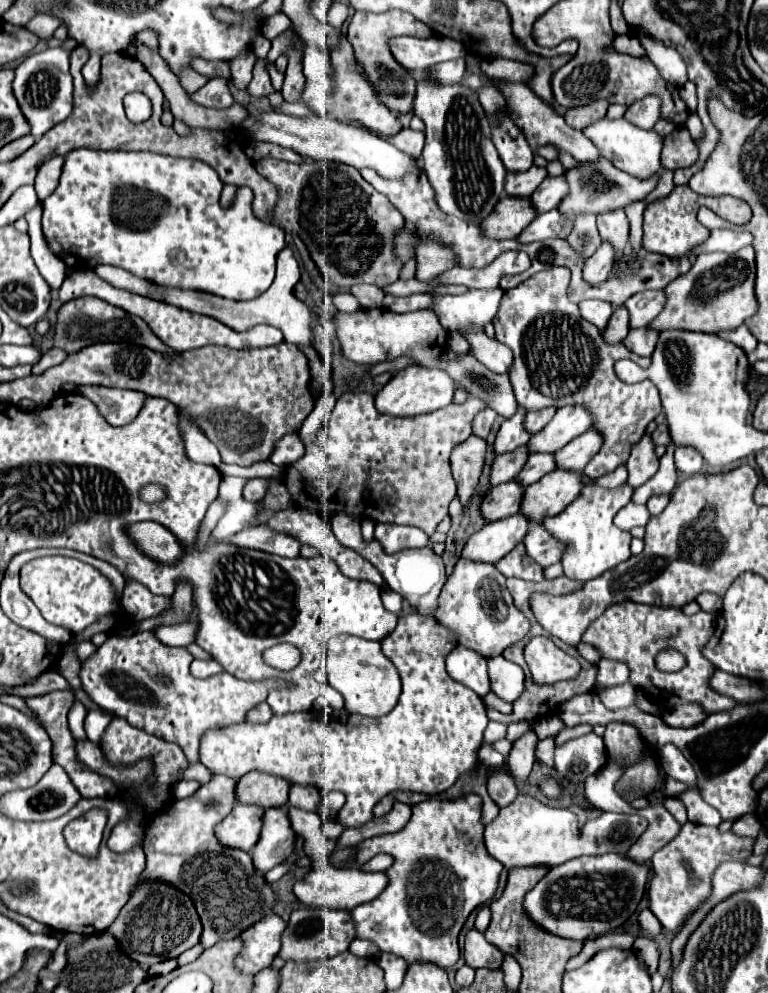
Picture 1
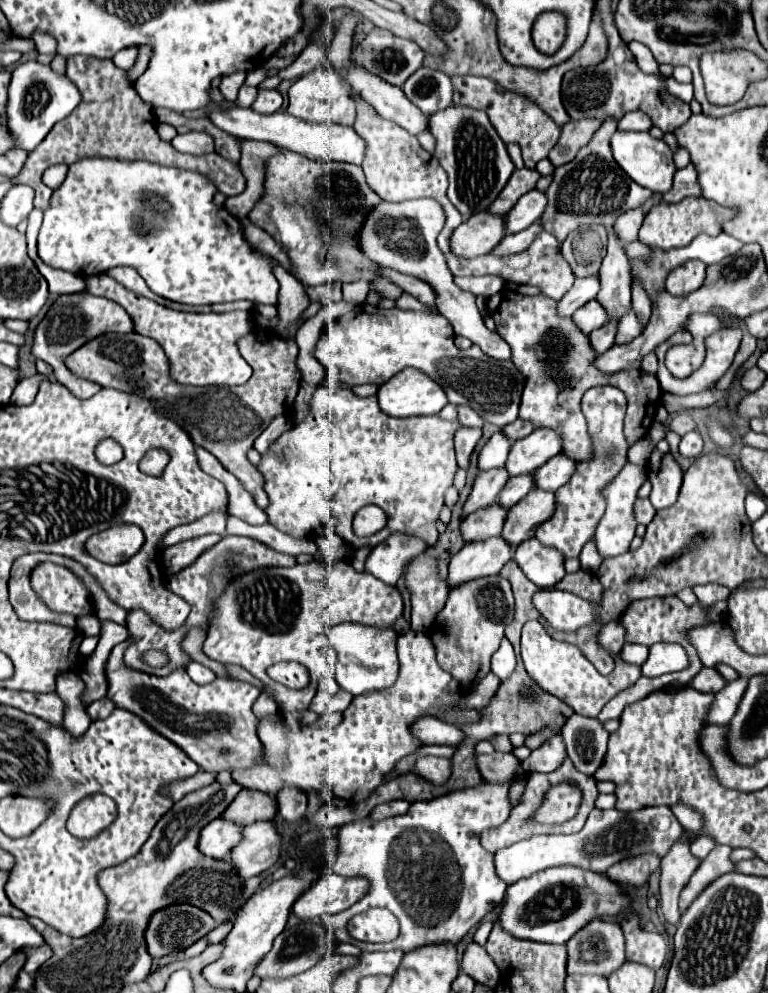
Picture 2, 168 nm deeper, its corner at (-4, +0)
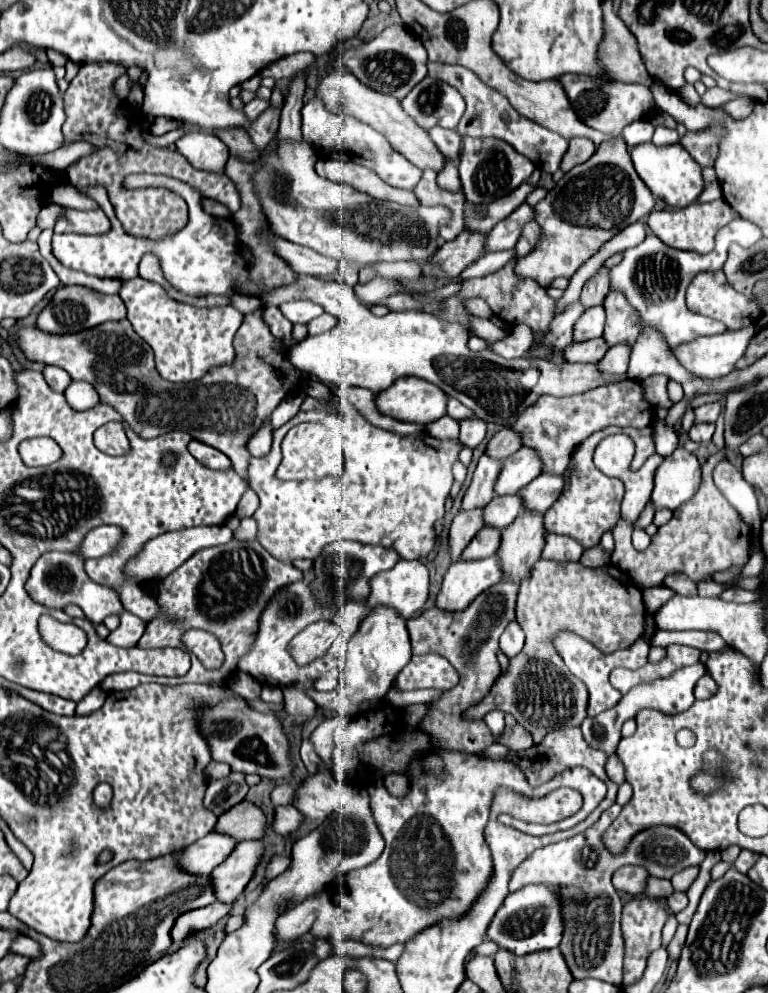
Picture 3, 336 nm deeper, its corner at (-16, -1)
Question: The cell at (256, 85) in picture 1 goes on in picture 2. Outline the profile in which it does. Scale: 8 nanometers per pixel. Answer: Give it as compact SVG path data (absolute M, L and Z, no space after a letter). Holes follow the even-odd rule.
M260 89L256 101L252 103L252 111L264 113L264 115L274 113L274 111L278 111L280 107L282 107L282 95L280 95L276 89L272 89L272 91Z

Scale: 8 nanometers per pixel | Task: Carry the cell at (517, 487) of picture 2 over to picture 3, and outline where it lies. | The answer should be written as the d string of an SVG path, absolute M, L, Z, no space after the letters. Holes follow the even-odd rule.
M518 492L496 496L484 510L484 522L502 530L508 524L512 524L512 520L522 512L522 508L524 508L524 502Z

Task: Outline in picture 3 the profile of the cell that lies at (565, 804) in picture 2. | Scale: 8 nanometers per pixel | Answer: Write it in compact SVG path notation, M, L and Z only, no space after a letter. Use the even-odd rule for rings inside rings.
M436 748L432 750L432 754L428 754L428 758L424 758L424 762L416 762L416 766L412 766L412 774L410 774L412 782L410 782L410 794L406 798L392 798L388 794L388 790L384 786L370 786L370 808L372 808L372 816L374 822L380 830L380 834L386 840L386 848L382 852L382 856L364 868L352 870L346 874L346 888L348 888L348 896L344 902L344 924L342 924L342 934L350 940L358 940L362 944L374 946L374 948L388 948L392 944L406 944L408 940L412 940L416 934L420 934L422 930L438 924L440 920L448 918L448 920L456 920L462 918L466 912L470 912L470 908L478 902L478 898L482 896L482 892L486 890L486 886L492 880L492 854L488 844L484 842L484 828L490 820L490 808L494 804L494 796L496 790L500 786L510 788L518 794L522 794L524 798L542 798L548 792L562 788L562 786L570 786L574 790L578 790L584 798L584 806L570 818L556 822L556 824L530 824L530 822L522 822L506 812L498 814L498 822L506 824L506 826L514 826L516 830L522 830L526 834L532 836L544 836L544 834L552 834L558 830L568 830L572 826L576 826L578 822L582 822L606 796L606 786L602 780L598 780L590 770L584 768L570 768L564 770L560 776L552 778L550 782L532 788L526 782L524 772L506 760L488 760L488 758L472 758L472 754L464 754L464 752L454 752L454 750L444 750L444 748Z

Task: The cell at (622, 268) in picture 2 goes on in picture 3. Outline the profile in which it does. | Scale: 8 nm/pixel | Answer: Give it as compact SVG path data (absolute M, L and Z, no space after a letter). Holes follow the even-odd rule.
M610 290L604 300L606 310L606 328L604 338L608 346L628 342L636 342L636 334L640 332L640 314L638 310L626 300L626 296L618 290Z

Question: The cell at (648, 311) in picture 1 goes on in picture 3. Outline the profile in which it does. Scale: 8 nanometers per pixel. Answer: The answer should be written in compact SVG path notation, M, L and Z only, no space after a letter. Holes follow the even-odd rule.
M626 342L624 344L618 344L618 346L612 346L606 356L598 362L598 366L610 374L624 374L628 370L628 360L630 360L630 352L632 352L632 346L628 346Z

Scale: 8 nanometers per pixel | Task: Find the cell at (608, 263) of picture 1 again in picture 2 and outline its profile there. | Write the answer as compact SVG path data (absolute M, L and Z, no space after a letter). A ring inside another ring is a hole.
M586 277L586 279L576 279L576 283L572 285L572 289L558 301L556 311L560 311L560 317L572 317L572 313L582 307L584 303L588 303L590 299L596 297L600 289L600 281L598 277Z

